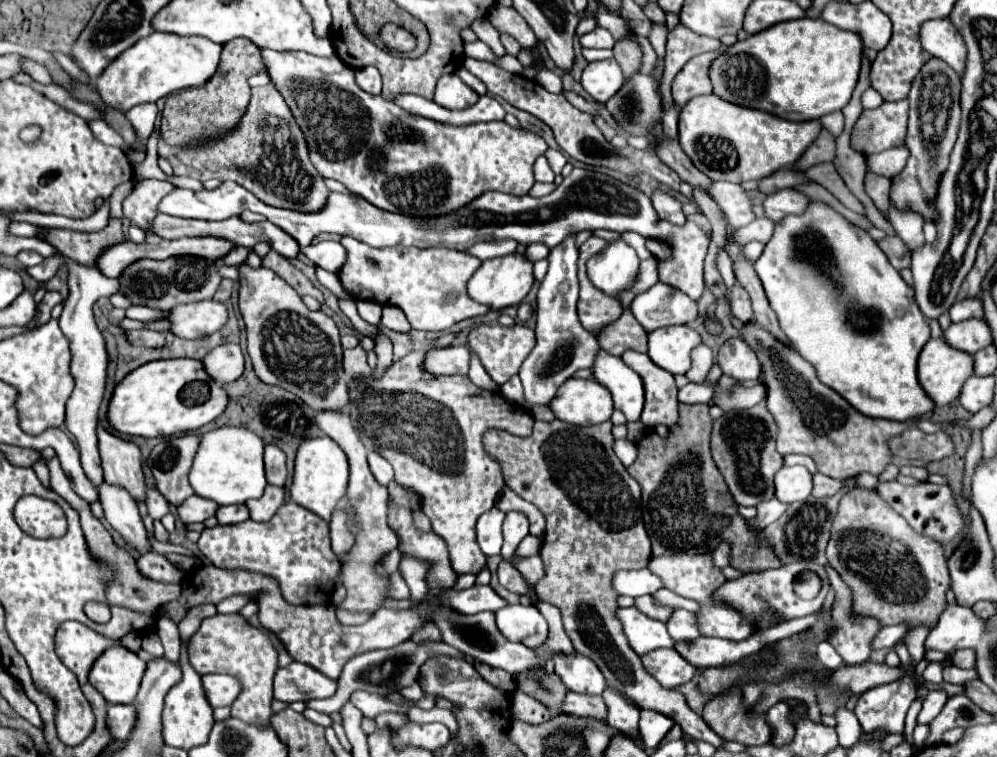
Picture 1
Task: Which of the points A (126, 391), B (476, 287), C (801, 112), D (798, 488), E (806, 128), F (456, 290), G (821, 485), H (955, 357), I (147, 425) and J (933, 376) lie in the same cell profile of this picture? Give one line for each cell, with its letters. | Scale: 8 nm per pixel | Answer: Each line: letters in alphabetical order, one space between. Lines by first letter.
A I
B
C
D
E
F
G
H J

